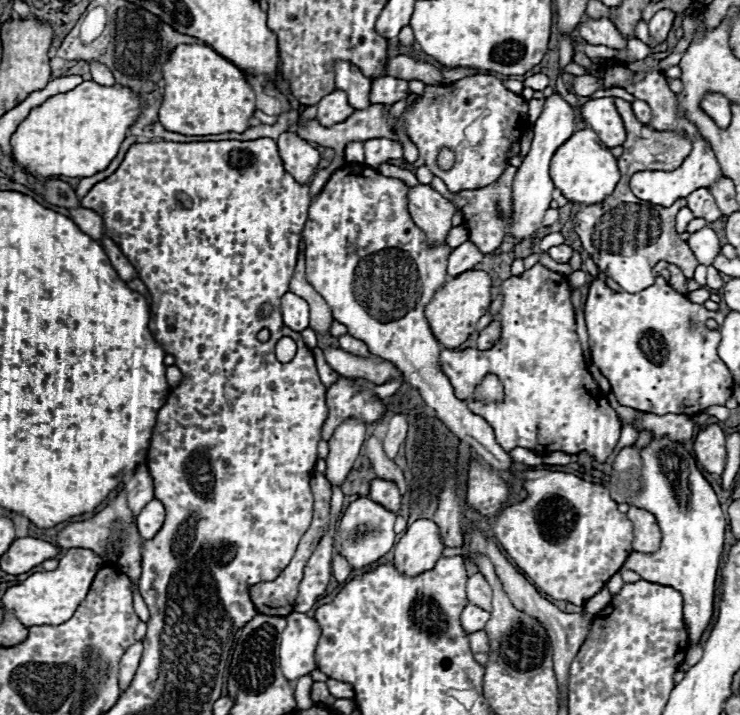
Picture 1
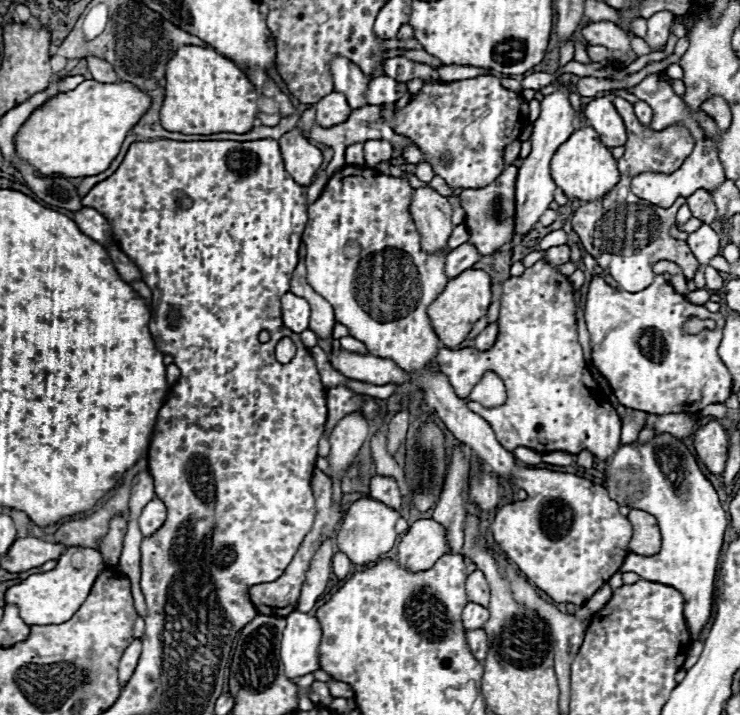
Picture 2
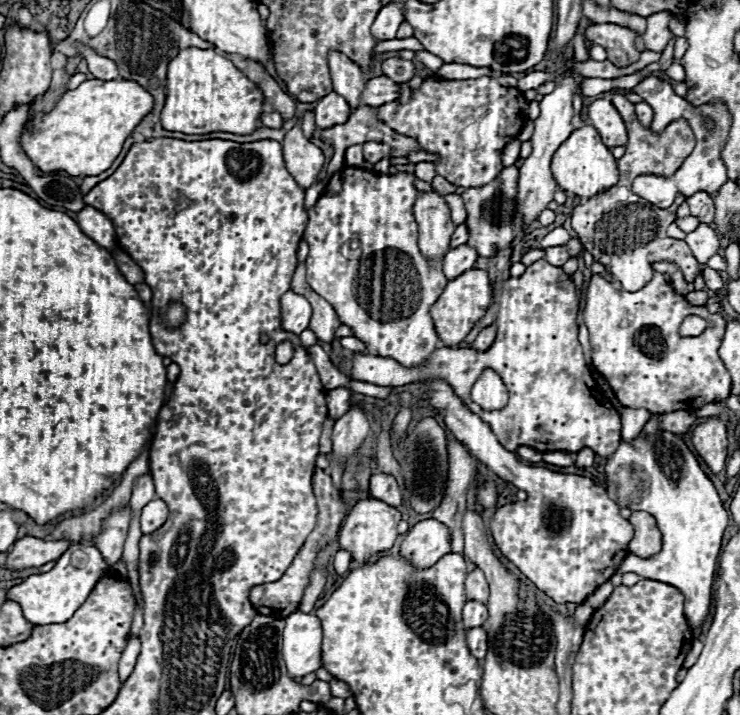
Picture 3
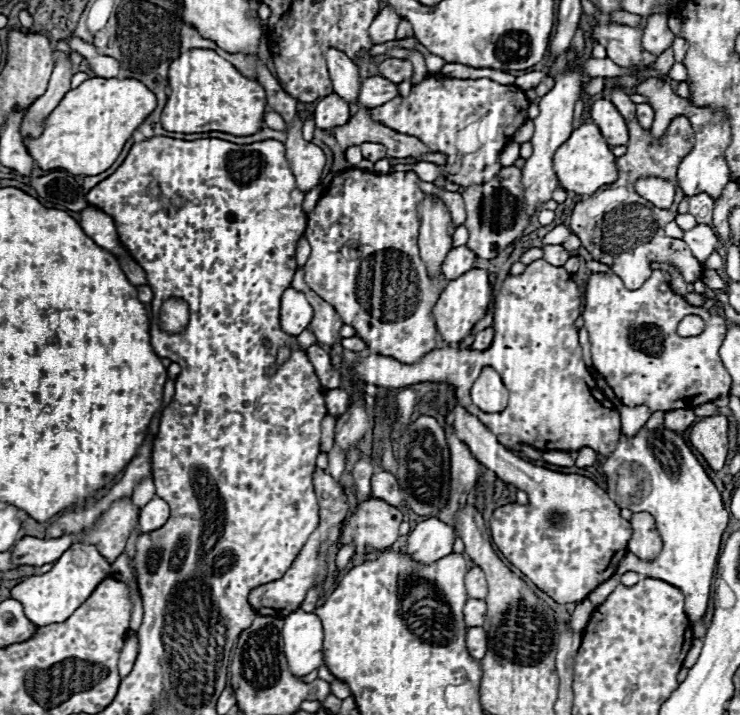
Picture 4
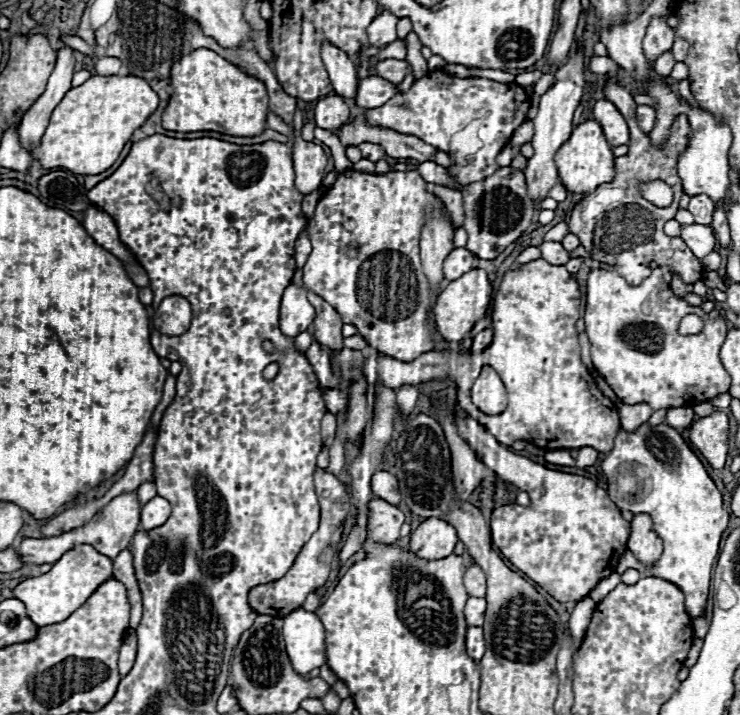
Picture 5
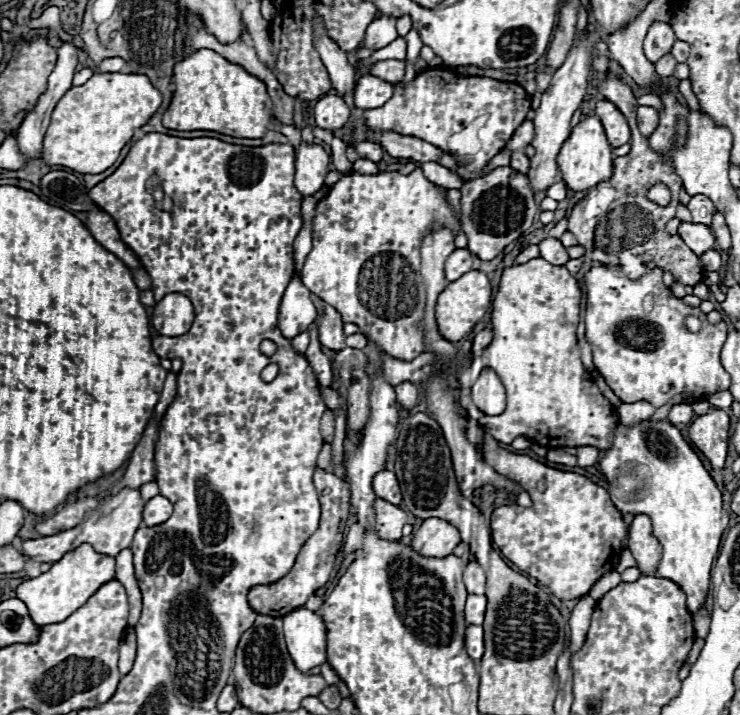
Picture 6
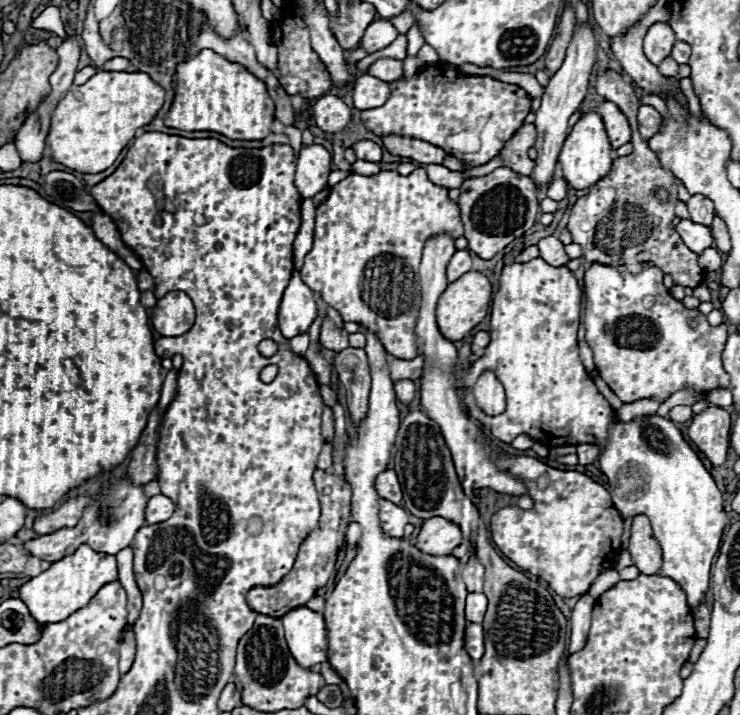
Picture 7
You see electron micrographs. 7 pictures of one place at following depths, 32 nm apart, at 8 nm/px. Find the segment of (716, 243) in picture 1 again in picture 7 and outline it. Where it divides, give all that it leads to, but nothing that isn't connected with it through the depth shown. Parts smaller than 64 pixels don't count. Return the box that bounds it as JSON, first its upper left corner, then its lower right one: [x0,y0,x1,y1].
[676,220,714,254]

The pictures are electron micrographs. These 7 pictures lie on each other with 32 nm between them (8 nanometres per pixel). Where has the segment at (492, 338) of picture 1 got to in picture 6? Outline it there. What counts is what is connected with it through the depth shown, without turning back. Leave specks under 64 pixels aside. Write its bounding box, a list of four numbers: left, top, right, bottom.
[472,328,492,354]

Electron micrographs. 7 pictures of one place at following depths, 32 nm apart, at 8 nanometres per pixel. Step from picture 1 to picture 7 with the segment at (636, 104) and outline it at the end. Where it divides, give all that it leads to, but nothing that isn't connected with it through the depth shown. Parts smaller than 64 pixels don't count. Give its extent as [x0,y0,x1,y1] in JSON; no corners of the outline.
[638,106,662,140]

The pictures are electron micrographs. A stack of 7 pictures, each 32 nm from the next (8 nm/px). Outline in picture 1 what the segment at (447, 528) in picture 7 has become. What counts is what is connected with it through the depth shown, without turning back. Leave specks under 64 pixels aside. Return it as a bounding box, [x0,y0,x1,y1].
[394,520,444,576]

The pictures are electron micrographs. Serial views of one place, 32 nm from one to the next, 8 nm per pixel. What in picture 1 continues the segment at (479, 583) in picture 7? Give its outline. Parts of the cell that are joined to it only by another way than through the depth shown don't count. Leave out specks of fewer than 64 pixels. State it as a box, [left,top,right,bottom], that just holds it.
[466,574,492,612]

